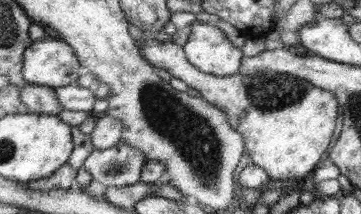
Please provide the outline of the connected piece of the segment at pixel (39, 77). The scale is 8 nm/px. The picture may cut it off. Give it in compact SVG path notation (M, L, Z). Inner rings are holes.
M44 36L25 51L23 77L28 84L56 89L80 83L83 75L72 45L60 37Z

